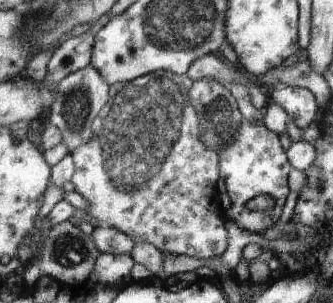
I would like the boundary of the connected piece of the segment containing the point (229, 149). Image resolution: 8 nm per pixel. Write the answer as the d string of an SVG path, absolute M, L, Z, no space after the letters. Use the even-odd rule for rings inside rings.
M244 120L239 133L233 135L232 140L227 147L223 147L219 155L221 177L226 185L226 194L230 197L230 203L224 209L226 221L254 234L263 233L269 227L276 227L291 191L289 173L294 169L283 148L280 135L268 129L265 124L255 125ZM261 195L271 200L270 209L261 211L248 207L249 203L253 203Z

